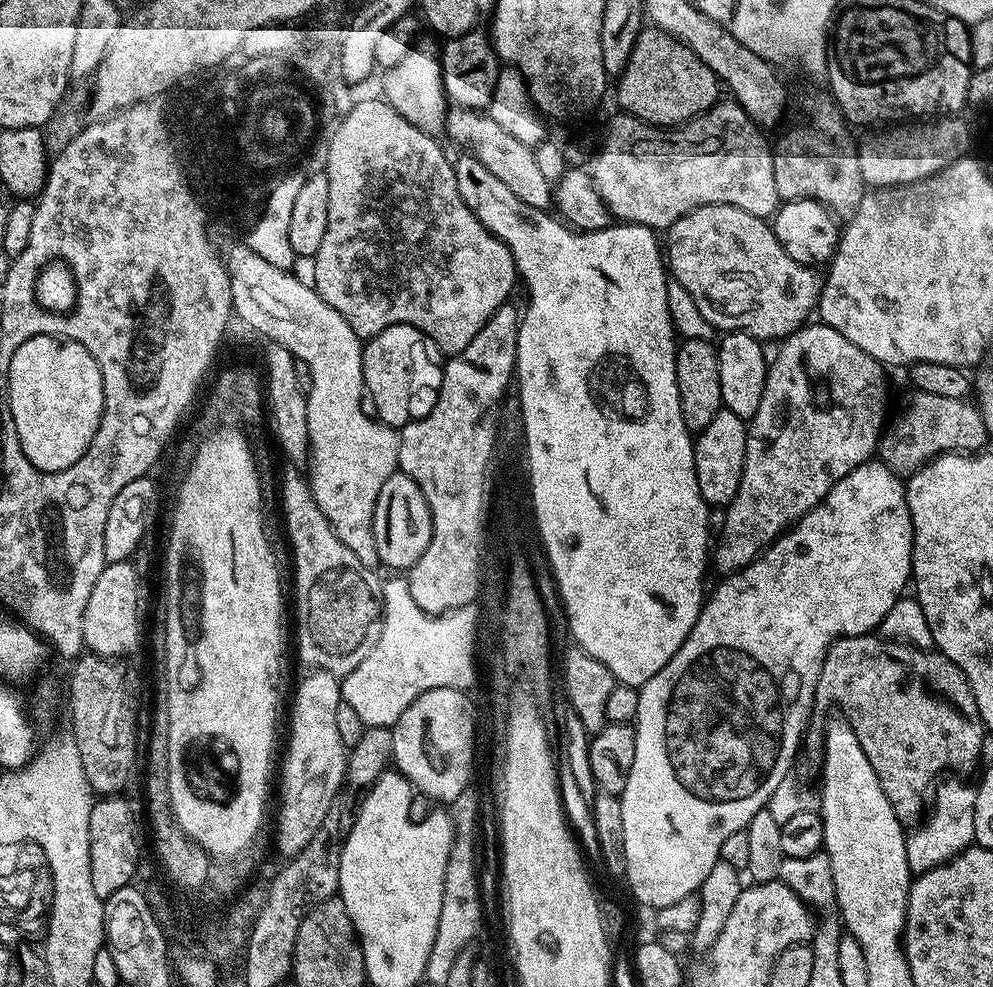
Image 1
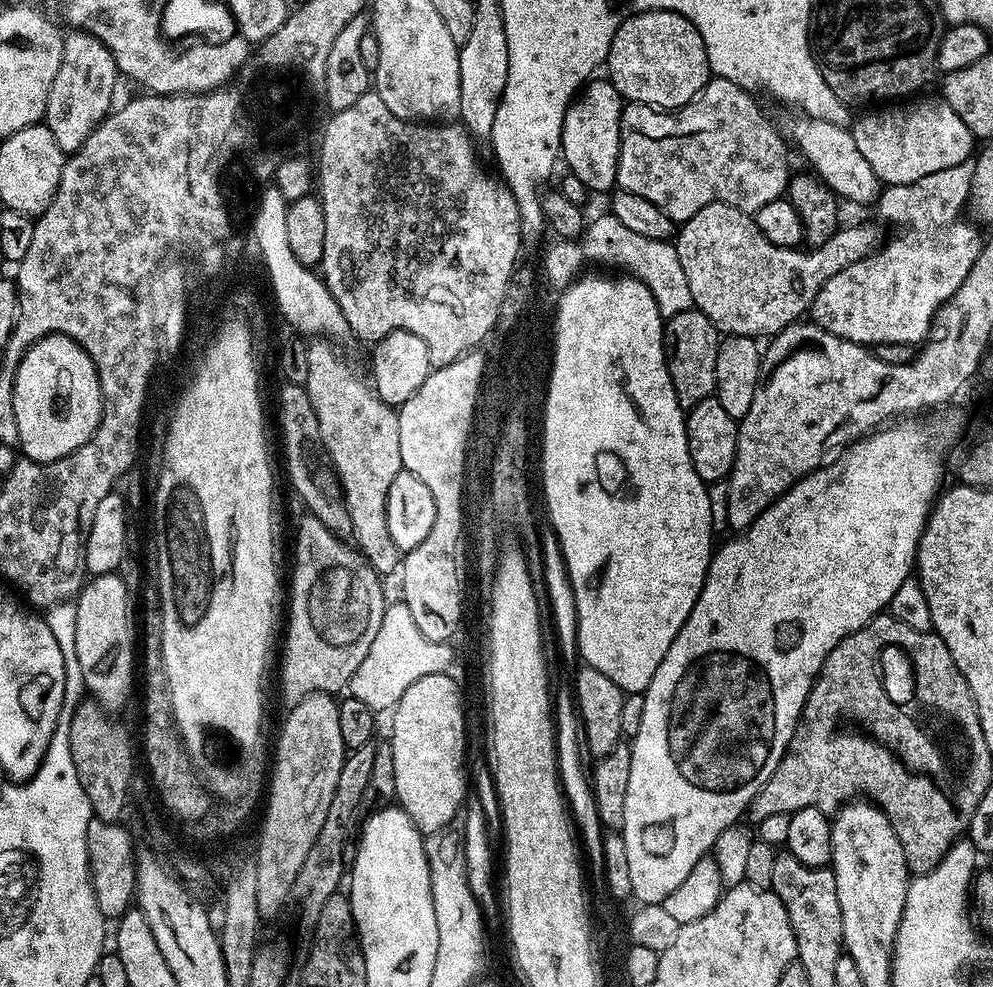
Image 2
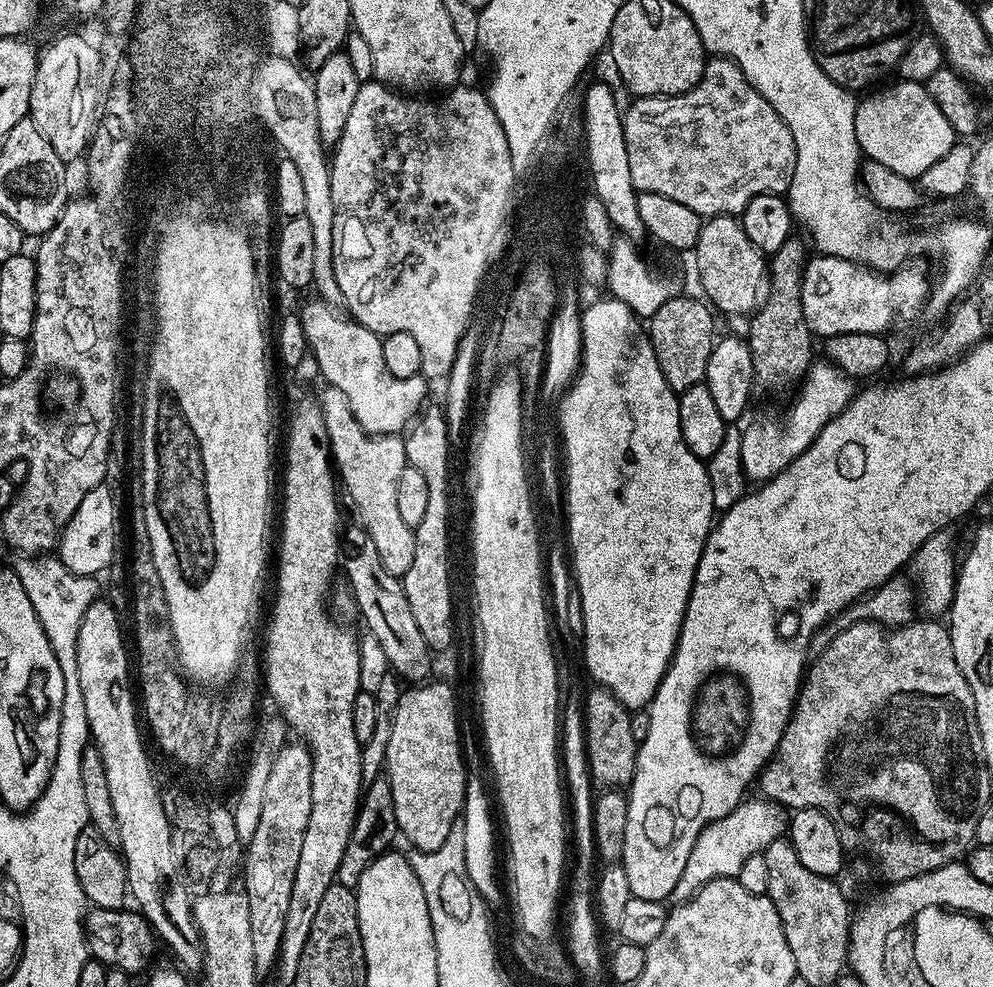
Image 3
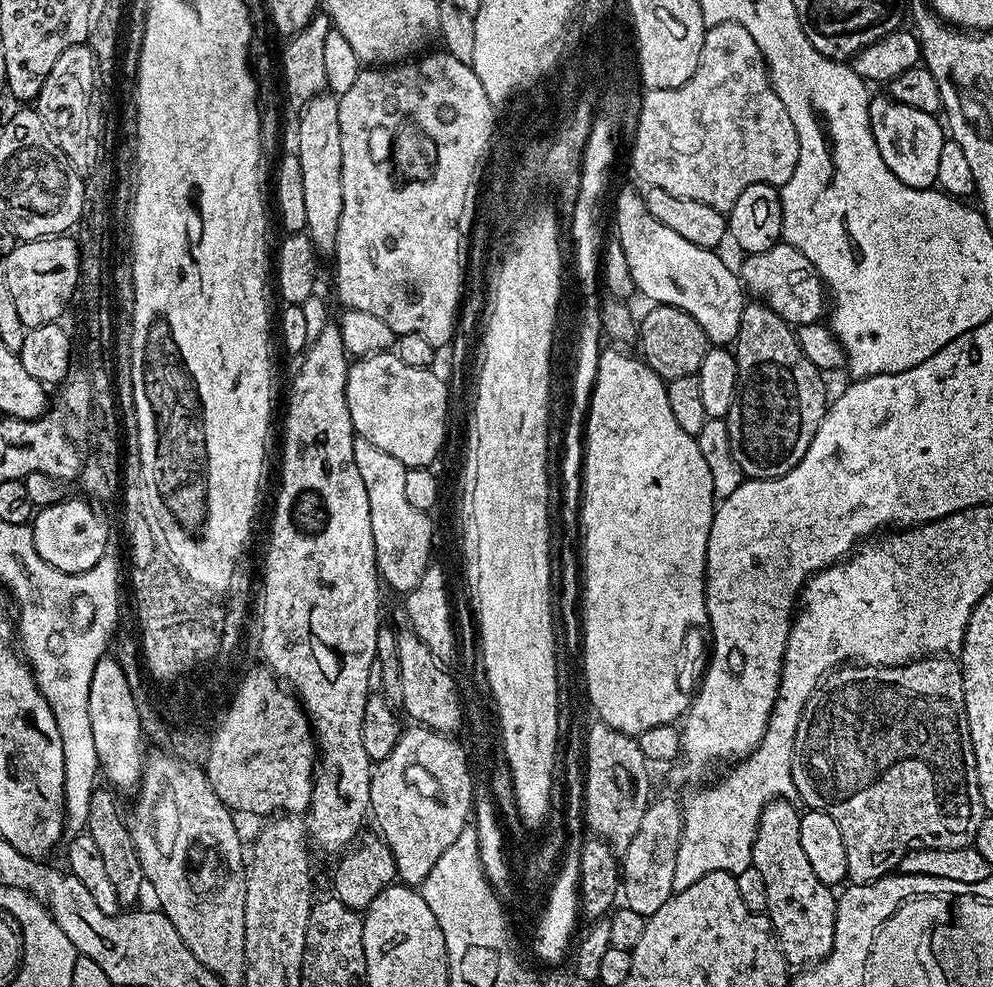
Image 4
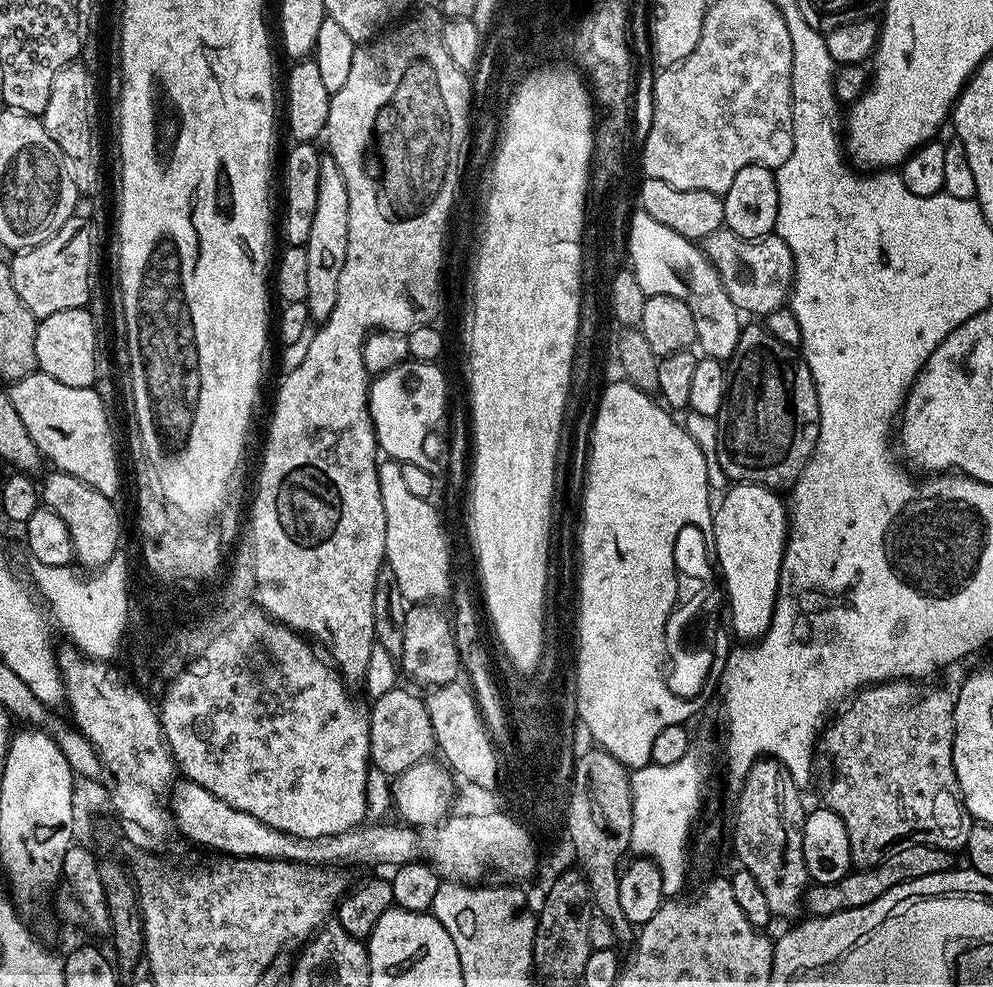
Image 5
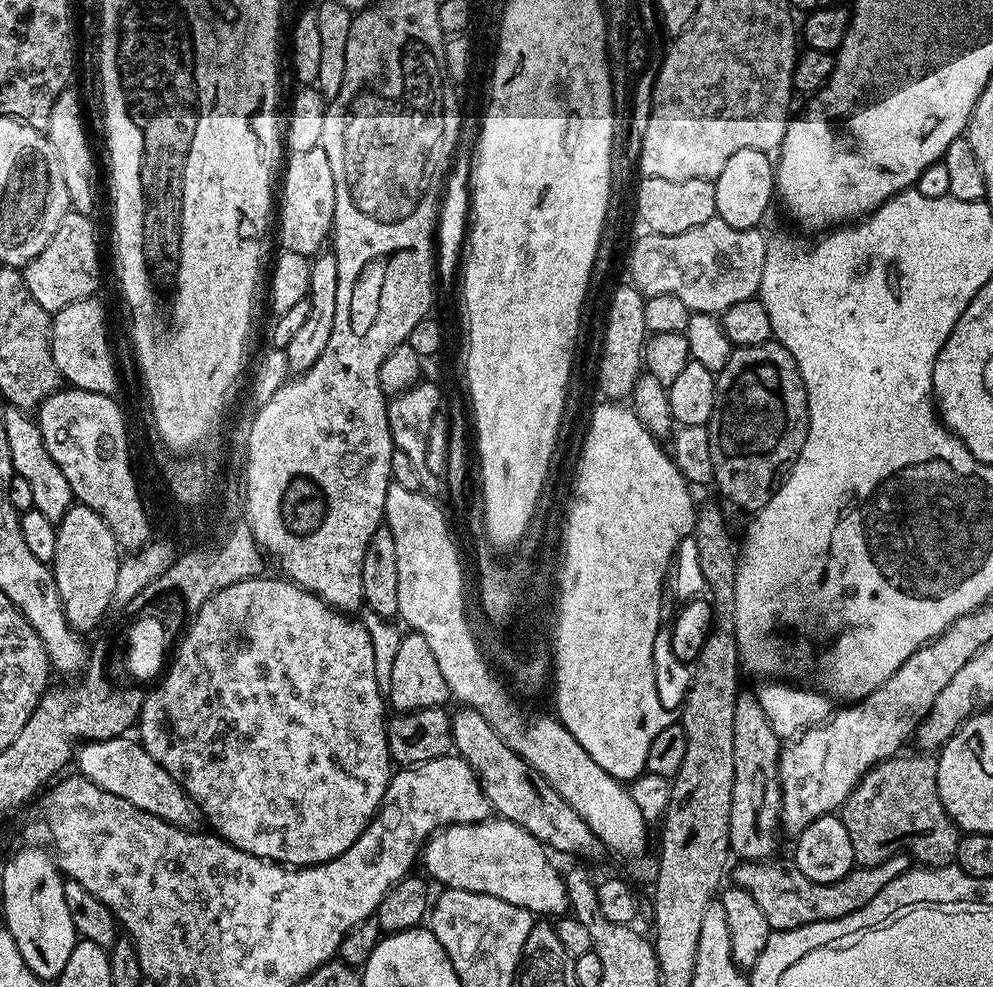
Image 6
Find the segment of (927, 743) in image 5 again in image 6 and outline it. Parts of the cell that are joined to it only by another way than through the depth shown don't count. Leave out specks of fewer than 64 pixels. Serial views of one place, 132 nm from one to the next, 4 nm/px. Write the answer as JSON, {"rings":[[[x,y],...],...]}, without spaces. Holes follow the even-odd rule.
{"rings":[[[897,754],[891,756],[888,760],[884,760],[881,764],[876,764],[864,775],[858,782],[858,786],[846,798],[846,802],[838,810],[840,821],[846,826],[846,834],[850,834],[850,846],[854,846],[854,858],[856,864],[861,868],[869,868],[870,866],[878,866],[882,862],[886,862],[886,858],[891,856],[899,856],[907,854],[912,857],[913,861],[919,862],[921,865],[929,868],[947,868],[956,859],[956,851],[958,850],[958,842],[962,835],[955,822],[946,814],[946,810],[942,806],[942,802],[938,798],[938,770],[936,769],[936,756],[932,754],[920,754],[924,756],[904,756],[905,754]]]}

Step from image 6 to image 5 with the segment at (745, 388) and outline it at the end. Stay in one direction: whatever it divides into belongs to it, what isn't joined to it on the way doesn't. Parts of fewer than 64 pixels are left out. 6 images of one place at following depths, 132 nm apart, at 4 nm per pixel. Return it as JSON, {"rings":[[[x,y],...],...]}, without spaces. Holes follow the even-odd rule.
{"rings":[[[756,324],[741,327],[740,341],[734,350],[730,361],[730,375],[728,377],[728,397],[724,399],[724,411],[718,417],[719,436],[717,438],[718,462],[728,476],[729,481],[737,484],[761,484],[763,488],[780,490],[780,487],[795,484],[800,477],[800,472],[808,464],[808,459],[812,456],[812,451],[816,448],[816,439],[820,433],[820,411],[818,410],[818,394],[814,386],[814,378],[810,374],[808,364],[793,349],[786,347],[778,338],[774,338],[767,327]]]}

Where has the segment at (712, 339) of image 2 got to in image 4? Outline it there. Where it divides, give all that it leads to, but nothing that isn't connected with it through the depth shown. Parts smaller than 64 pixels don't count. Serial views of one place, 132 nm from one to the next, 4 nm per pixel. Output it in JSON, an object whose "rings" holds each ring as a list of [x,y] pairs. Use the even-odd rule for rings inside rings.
{"rings":[[[658,304],[649,309],[638,324],[638,352],[644,363],[649,364],[665,382],[682,376],[695,376],[710,347],[702,326],[698,326],[690,314],[669,304]]]}

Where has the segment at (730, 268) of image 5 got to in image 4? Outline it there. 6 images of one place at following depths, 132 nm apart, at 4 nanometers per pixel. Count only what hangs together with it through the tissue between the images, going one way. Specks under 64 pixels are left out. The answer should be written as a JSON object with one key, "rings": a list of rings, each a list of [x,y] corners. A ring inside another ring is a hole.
{"rings":[[[777,242],[770,250],[753,252],[743,257],[745,260],[738,267],[740,283],[744,285],[753,297],[772,307],[774,312],[783,318],[787,324],[815,324],[826,312],[826,289],[810,258],[802,254],[787,242]]]}

